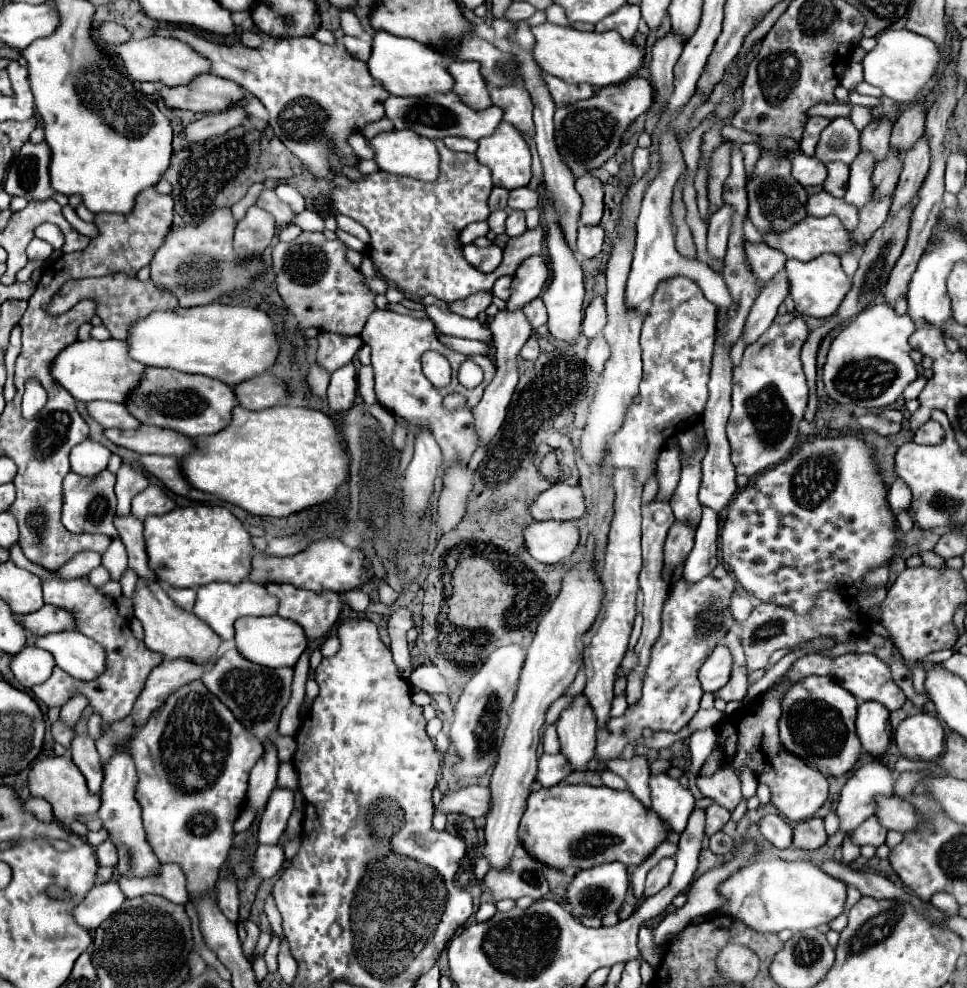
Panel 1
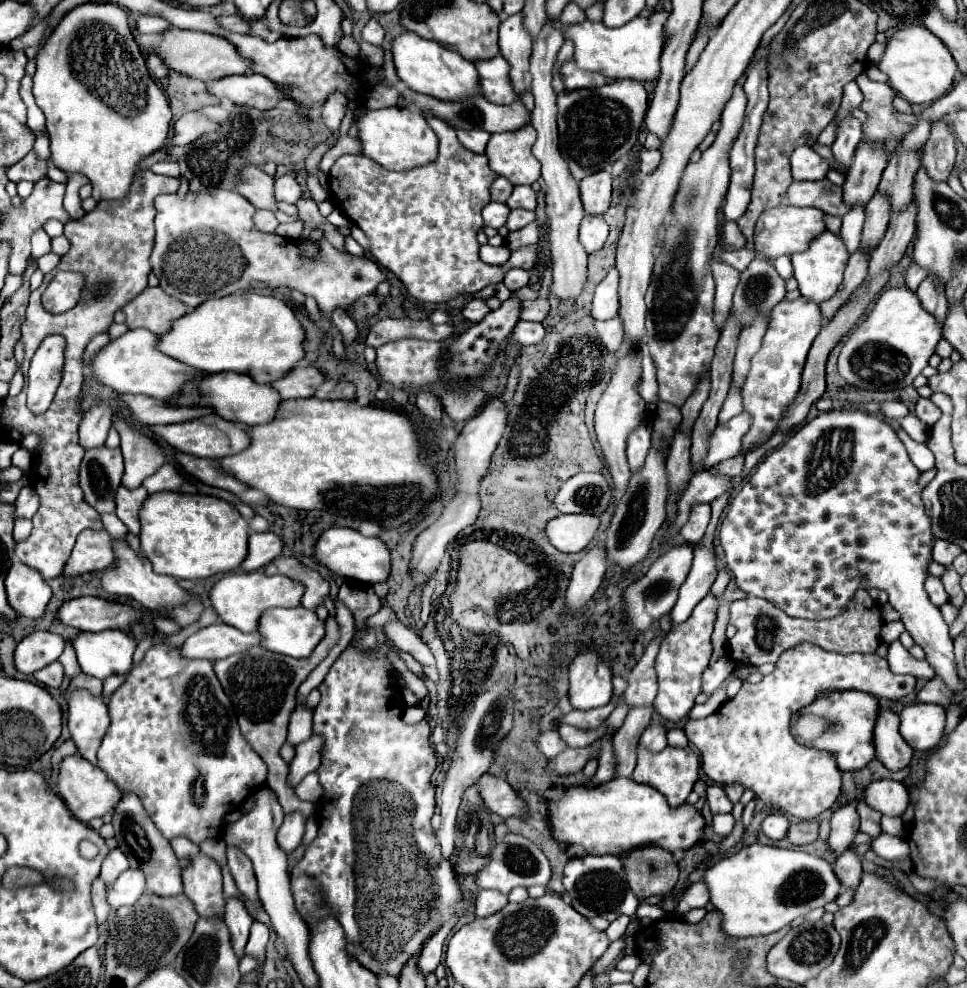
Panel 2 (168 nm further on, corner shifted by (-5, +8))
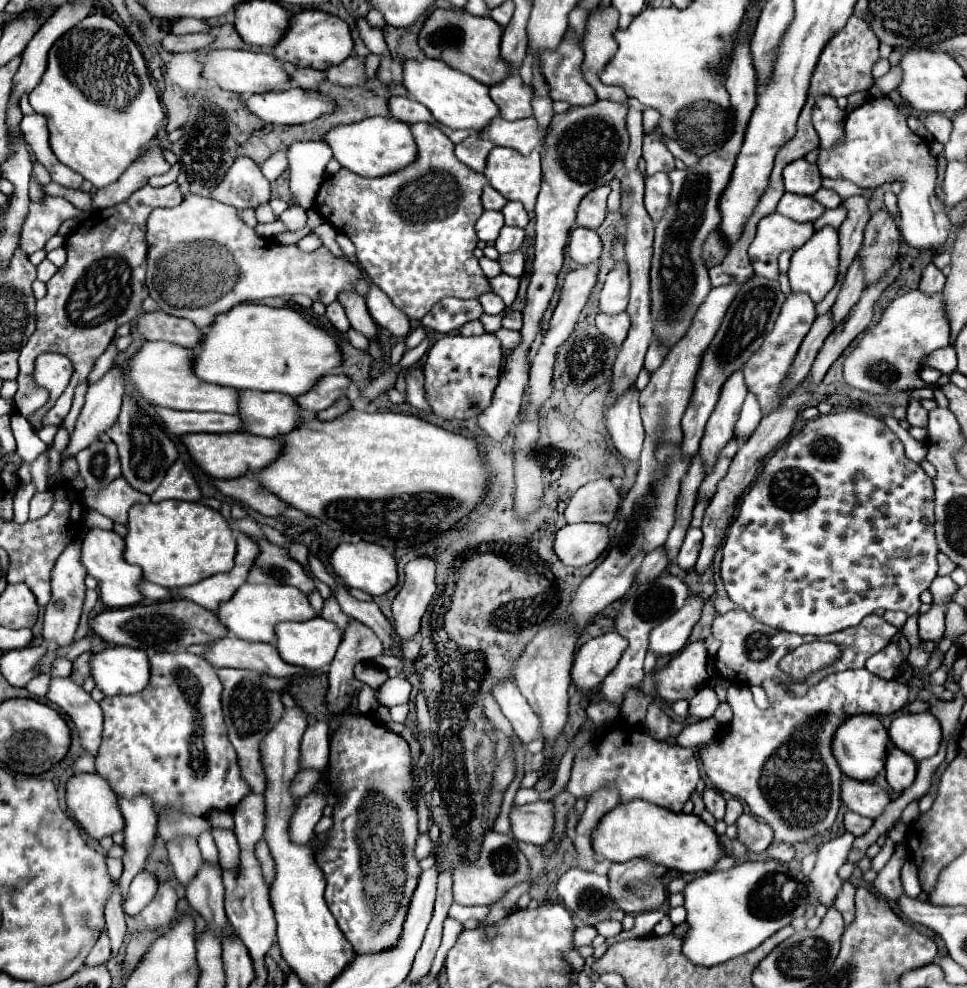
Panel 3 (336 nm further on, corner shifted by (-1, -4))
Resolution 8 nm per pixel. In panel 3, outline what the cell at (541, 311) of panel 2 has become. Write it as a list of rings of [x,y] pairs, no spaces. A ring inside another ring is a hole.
[[[508,312],[506,316],[504,316],[504,320],[502,320],[502,326],[504,328],[508,328],[508,330],[520,330],[520,326],[522,326],[522,312]]]

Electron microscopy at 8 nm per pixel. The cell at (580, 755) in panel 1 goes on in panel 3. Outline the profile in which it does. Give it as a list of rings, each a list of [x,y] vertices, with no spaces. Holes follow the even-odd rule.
[[[608,632],[584,642],[578,648],[570,670],[572,684],[576,686],[578,694],[590,700],[592,694],[596,694],[600,688],[600,682],[604,682],[608,672],[614,670],[626,646],[628,642],[616,632]]]

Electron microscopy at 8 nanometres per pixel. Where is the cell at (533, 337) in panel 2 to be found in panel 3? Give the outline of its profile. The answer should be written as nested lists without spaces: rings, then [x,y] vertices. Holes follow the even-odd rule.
[[[500,328],[496,332],[496,336],[500,338],[502,342],[502,348],[508,348],[508,350],[514,350],[518,344],[520,344],[520,334],[514,332],[514,330],[506,330],[506,328]]]

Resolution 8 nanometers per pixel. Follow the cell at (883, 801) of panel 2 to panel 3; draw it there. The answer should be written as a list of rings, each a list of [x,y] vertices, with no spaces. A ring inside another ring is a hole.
[[[844,778],[842,782],[842,802],[856,814],[876,820],[886,806],[892,802],[888,790],[876,784],[858,782],[852,778]]]

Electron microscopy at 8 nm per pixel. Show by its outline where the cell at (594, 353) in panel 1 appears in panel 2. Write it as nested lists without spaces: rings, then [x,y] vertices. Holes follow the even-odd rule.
[[[610,318],[610,320],[604,320],[604,322],[596,322],[596,330],[600,334],[600,340],[604,342],[604,346],[610,350],[610,352],[616,352],[622,344],[624,344],[624,328],[620,324],[620,318]]]

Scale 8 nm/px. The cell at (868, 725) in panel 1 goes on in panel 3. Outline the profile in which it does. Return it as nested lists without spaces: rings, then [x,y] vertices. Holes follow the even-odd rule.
[[[890,746],[888,748],[888,754],[886,754],[886,780],[890,784],[892,790],[906,790],[912,782],[914,782],[914,776],[916,776],[916,760],[910,758],[910,754],[902,752],[900,748],[896,746]]]

